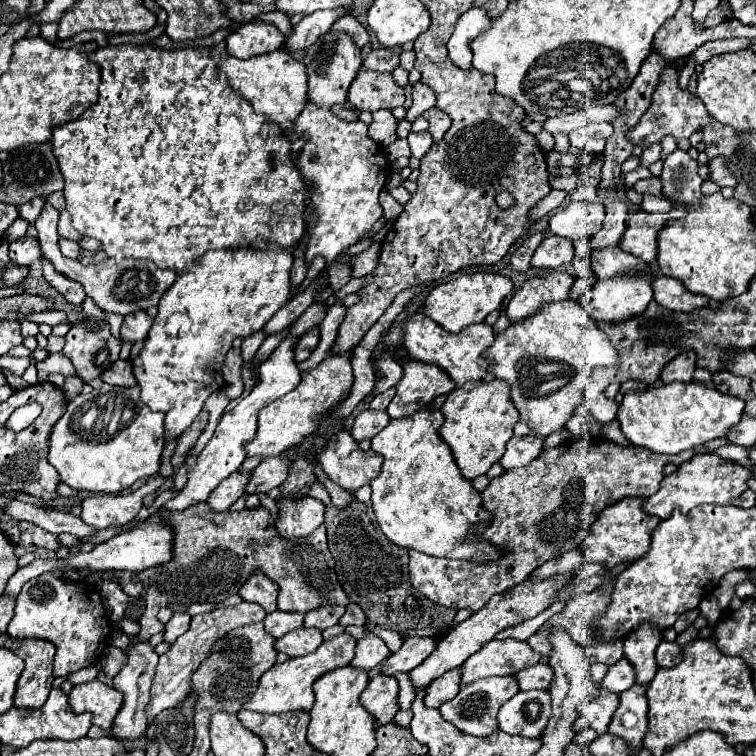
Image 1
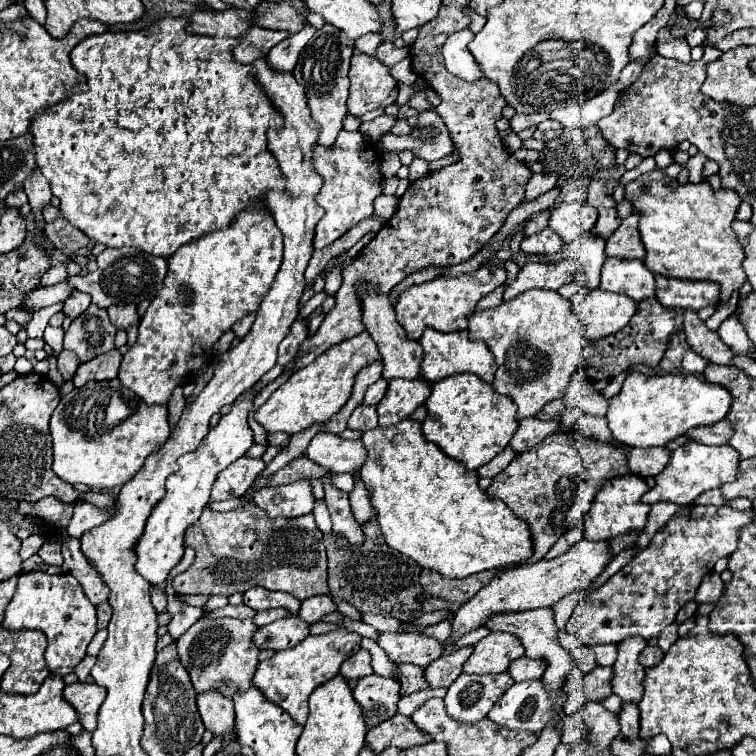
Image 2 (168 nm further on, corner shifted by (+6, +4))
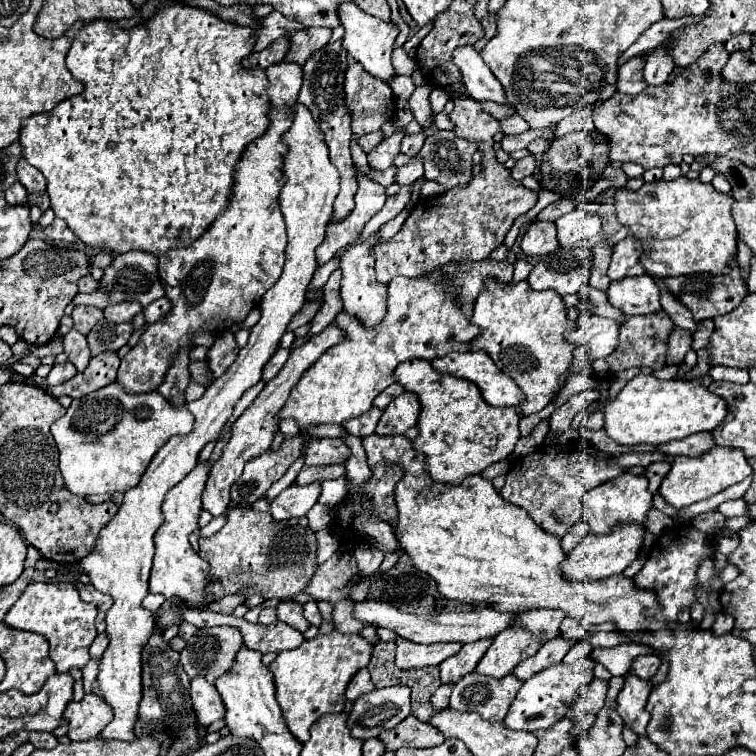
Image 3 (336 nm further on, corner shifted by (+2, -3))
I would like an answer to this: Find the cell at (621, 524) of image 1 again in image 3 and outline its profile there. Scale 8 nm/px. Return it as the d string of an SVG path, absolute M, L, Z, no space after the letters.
M619 474L617 478L611 478L609 482L603 482L597 488L583 494L583 520L589 522L595 534L607 534L615 524L625 524L625 522L643 524L645 514L651 506L653 506L653 496L647 490L647 478L633 474Z

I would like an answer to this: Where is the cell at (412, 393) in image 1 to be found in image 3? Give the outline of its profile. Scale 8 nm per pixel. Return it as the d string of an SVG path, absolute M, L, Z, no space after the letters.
M403 392L399 398L395 398L385 410L383 416L377 422L377 434L385 436L395 436L395 434L403 434L407 428L417 424L417 416L419 416L419 400L413 392Z

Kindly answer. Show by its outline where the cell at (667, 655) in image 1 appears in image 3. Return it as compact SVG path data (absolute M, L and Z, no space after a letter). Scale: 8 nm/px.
M647 654L647 656L639 656L639 658L635 658L635 662L631 664L629 672L635 674L635 676L639 676L639 678L643 678L643 680L651 680L651 678L655 676L655 672L657 672L659 666L661 666L659 656L655 656L655 654Z

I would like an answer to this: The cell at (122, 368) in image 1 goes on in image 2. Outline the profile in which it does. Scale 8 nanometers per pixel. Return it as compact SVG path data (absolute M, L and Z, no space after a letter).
M117 349L99 355L91 359L91 363L81 363L77 373L75 373L75 387L83 387L87 381L109 381L115 379L119 373L119 363L121 363L121 353Z

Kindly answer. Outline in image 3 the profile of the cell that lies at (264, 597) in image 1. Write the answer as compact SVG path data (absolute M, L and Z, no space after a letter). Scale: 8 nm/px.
M281 602L281 604L277 606L277 618L279 618L281 622L289 624L291 628L299 630L299 632L305 632L305 630L311 626L311 624L305 620L305 616L303 616L301 604L297 604L297 602Z

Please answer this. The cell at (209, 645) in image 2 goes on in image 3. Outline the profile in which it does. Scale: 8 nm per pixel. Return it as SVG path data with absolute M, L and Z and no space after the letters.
M215 626L197 630L195 636L187 640L187 646L181 650L181 664L189 678L203 676L207 682L223 676L235 654L243 644L243 636L237 628Z

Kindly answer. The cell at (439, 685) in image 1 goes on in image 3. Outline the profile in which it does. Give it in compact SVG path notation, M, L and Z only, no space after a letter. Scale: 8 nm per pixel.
M483 638L483 640L477 640L477 642L471 642L471 644L463 644L463 648L447 658L439 668L441 668L441 682L443 684L455 684L459 682L465 674L473 672L475 666L479 664L479 660L485 656L487 648L491 646L493 638Z

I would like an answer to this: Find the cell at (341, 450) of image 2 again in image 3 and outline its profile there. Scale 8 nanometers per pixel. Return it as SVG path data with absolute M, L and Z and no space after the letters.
M315 438L305 446L305 466L345 464L349 450L341 438Z

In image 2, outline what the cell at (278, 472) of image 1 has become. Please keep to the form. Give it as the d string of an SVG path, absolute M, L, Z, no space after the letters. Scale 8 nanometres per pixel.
M305 455L293 459L291 463L287 463L283 469L279 469L277 473L273 473L269 479L267 479L267 485L269 487L279 487L279 485L287 485L287 483L293 483L293 481L301 481L301 479L319 479L327 475L327 471L323 471L323 467L319 467L317 463L309 461Z

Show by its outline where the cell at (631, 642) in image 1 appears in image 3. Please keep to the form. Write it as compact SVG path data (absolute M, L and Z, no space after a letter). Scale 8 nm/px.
M627 674L627 684L623 684L623 690L617 696L617 714L637 736L645 736L649 724L649 712L645 710L649 692L651 686L647 680Z

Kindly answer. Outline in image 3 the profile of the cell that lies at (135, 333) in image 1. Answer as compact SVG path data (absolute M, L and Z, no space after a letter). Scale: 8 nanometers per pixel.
M119 302L119 304L109 304L105 308L105 318L111 322L131 322L133 316L137 312L141 312L143 308L139 306L139 302Z

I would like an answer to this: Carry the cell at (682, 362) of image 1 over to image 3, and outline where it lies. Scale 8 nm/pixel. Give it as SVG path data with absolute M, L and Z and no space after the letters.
M673 328L667 340L667 364L681 364L683 356L691 350L691 334L683 328Z

